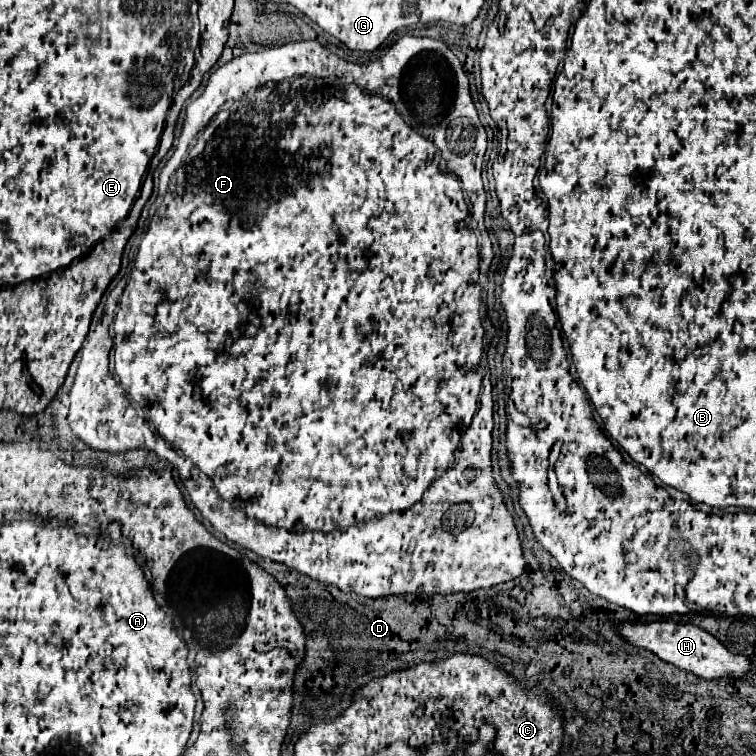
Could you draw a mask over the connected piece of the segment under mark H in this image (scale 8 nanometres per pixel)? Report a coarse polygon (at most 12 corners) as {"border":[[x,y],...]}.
{"border":[[625,623],[619,633],[703,679],[743,679],[753,659],[689,623]]}

